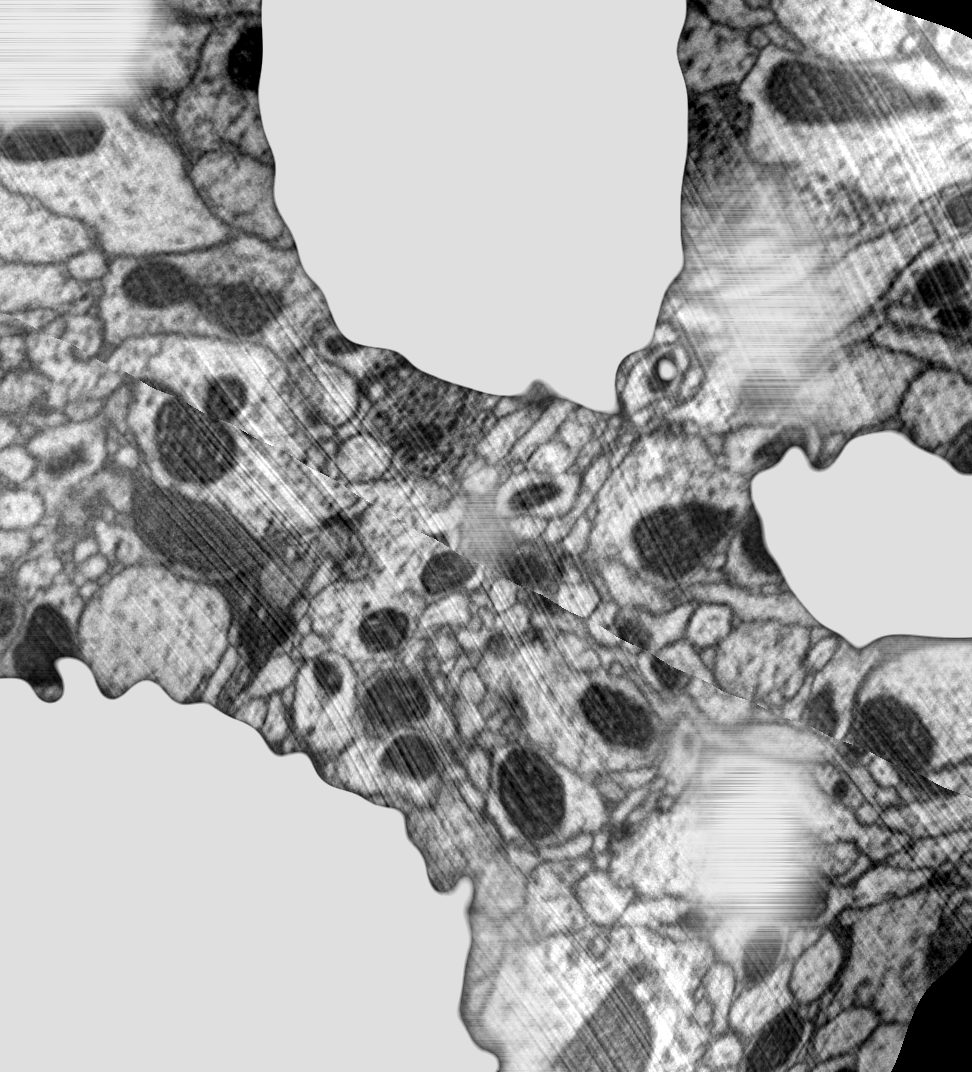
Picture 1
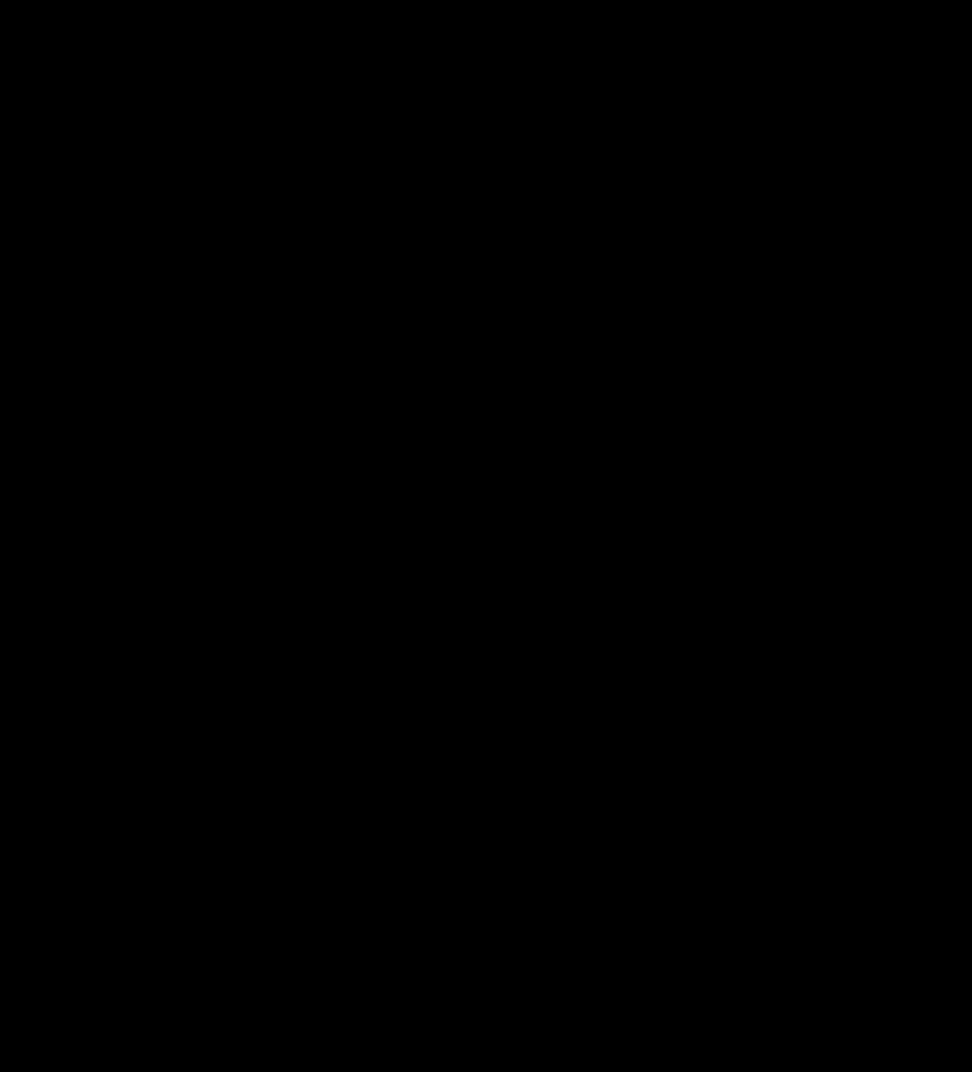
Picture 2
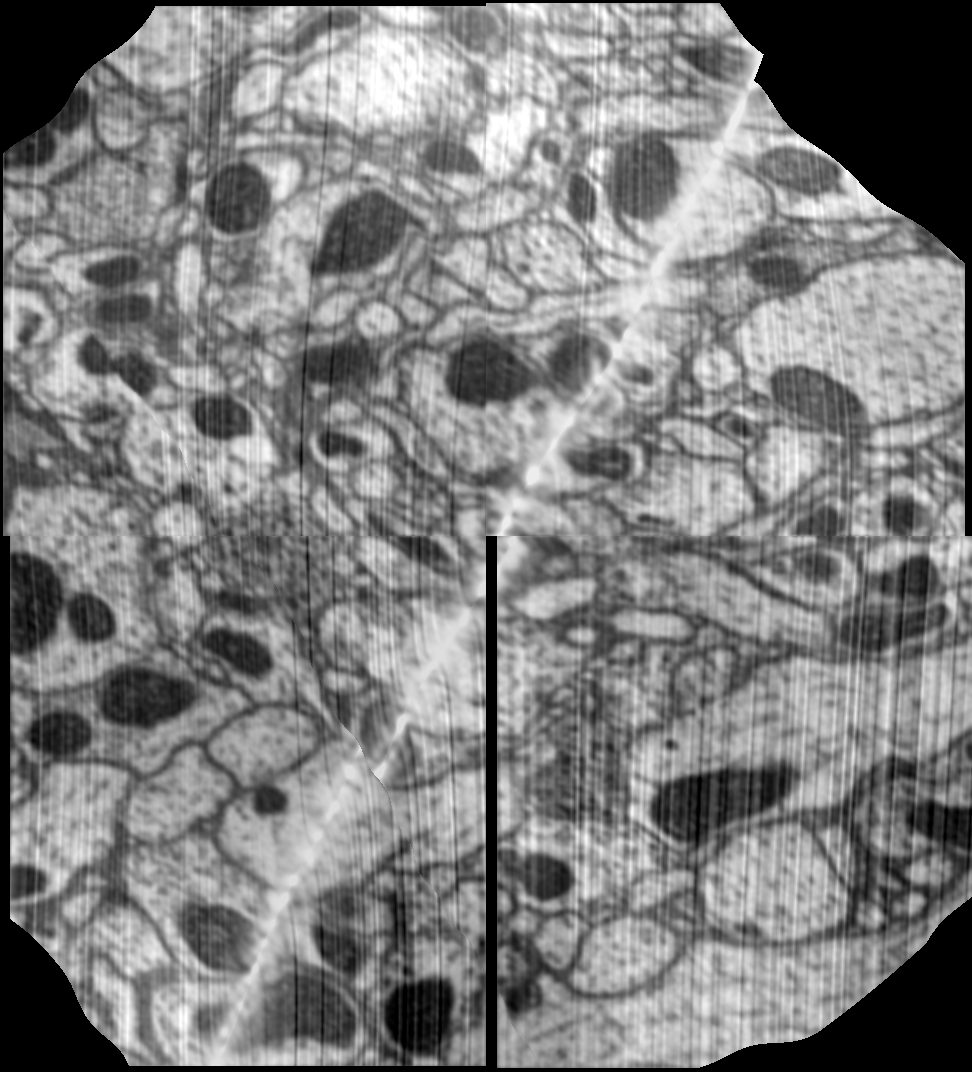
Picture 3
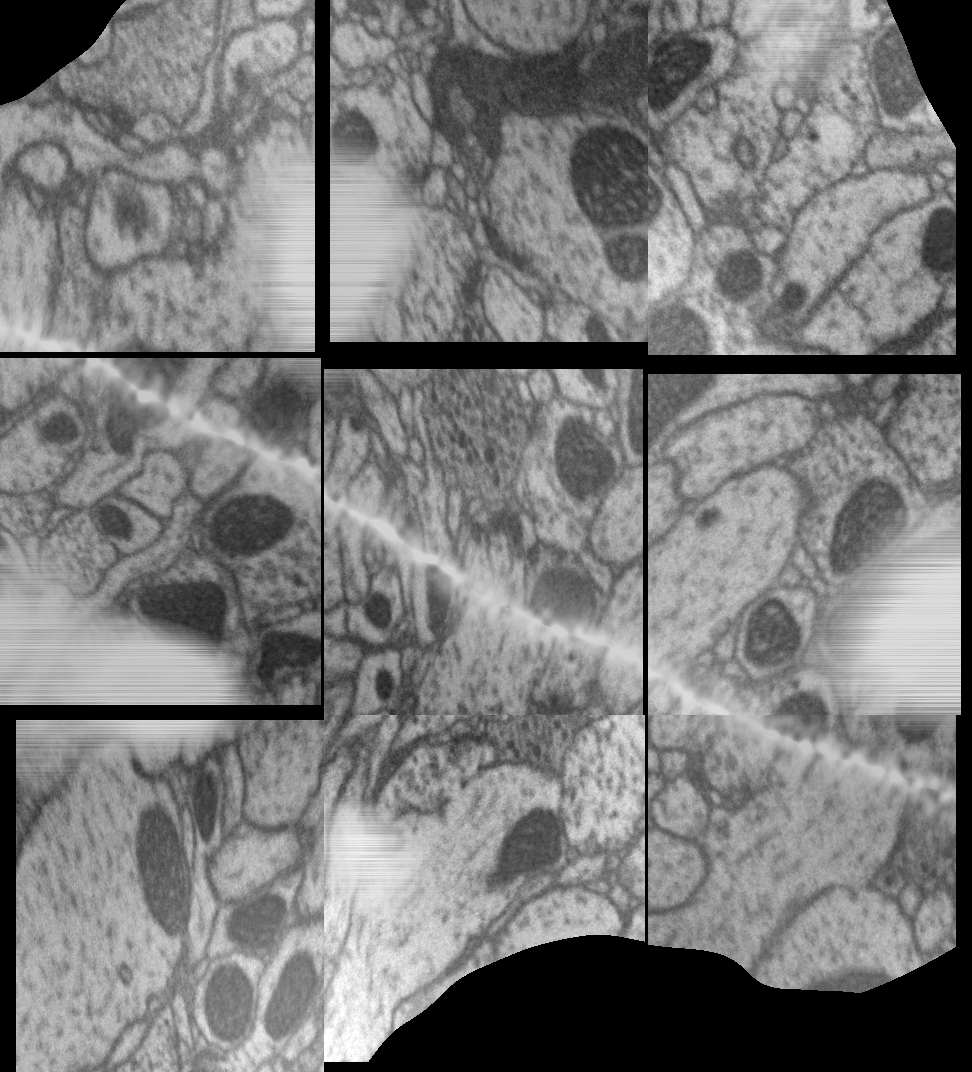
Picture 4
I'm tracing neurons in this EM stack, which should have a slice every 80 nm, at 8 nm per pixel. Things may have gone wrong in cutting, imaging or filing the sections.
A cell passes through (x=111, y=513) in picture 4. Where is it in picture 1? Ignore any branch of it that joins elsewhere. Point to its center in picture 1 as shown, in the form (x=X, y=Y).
(x=709, y=624)

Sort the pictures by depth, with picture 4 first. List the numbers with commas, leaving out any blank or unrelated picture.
4, 3, 1

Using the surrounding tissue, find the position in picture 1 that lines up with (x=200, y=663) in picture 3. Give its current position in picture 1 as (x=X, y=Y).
(x=328, y=328)

